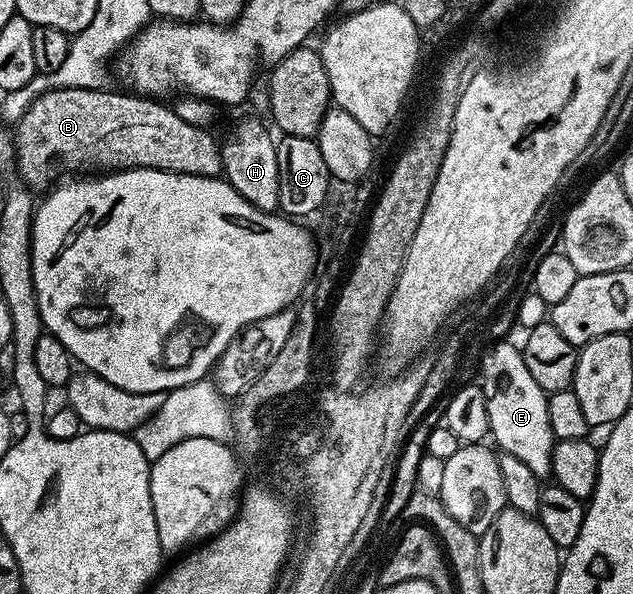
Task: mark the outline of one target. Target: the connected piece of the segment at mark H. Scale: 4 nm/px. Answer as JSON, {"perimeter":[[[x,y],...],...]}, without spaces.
{"perimeter":[[[244,119],[225,139],[222,139],[220,156],[224,162],[223,178],[250,205],[263,211],[275,212],[278,201],[278,157],[277,140],[272,139],[273,132],[264,128],[260,119]]]}

